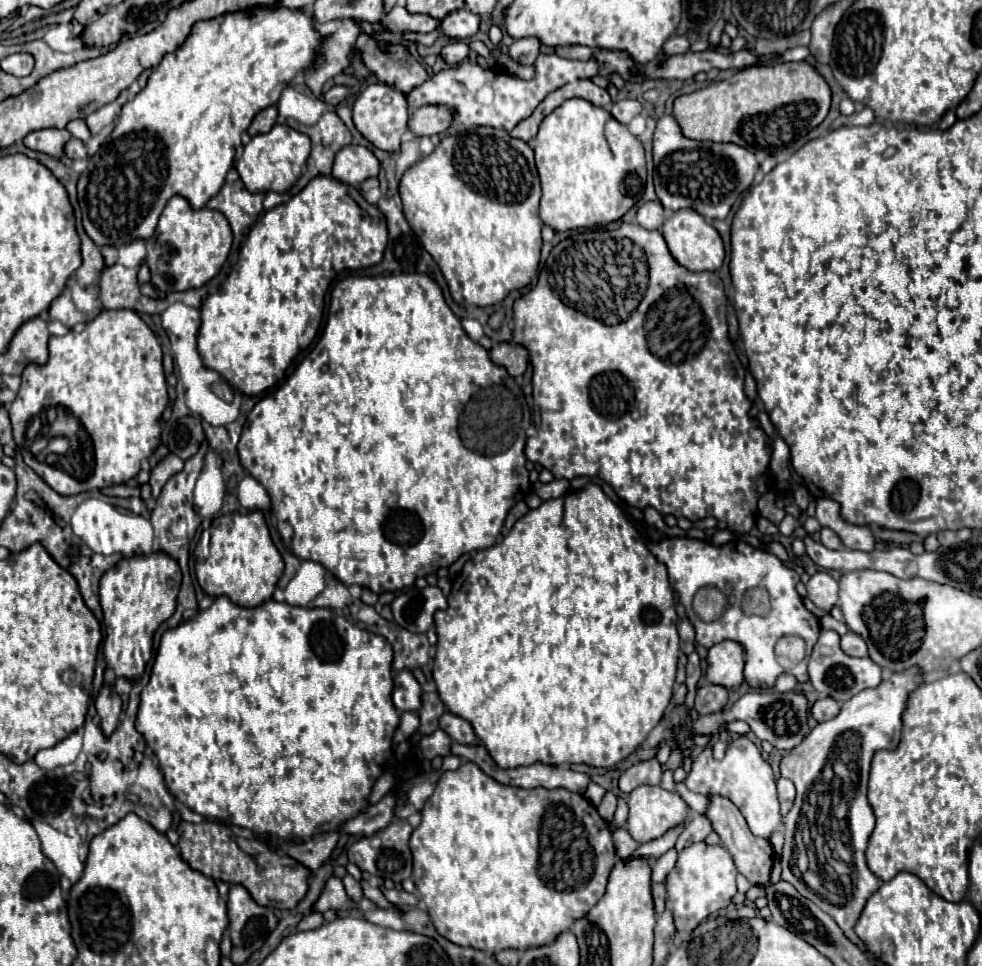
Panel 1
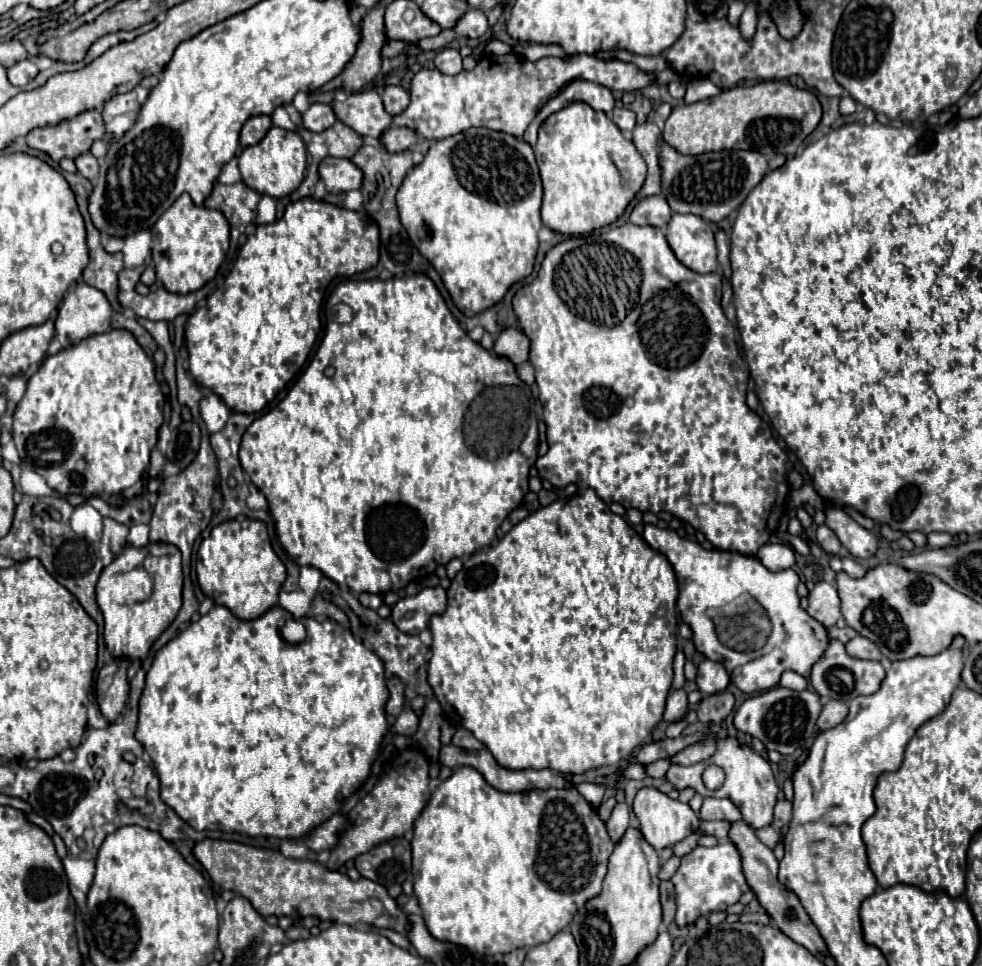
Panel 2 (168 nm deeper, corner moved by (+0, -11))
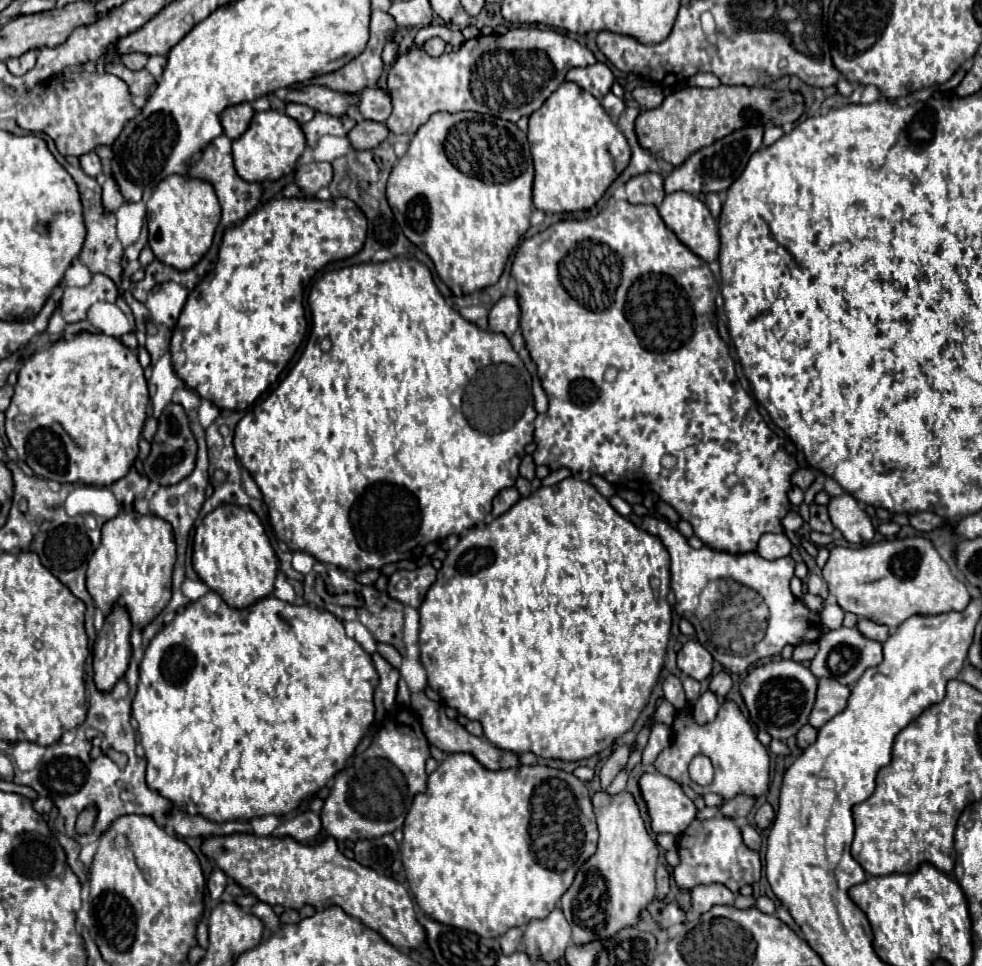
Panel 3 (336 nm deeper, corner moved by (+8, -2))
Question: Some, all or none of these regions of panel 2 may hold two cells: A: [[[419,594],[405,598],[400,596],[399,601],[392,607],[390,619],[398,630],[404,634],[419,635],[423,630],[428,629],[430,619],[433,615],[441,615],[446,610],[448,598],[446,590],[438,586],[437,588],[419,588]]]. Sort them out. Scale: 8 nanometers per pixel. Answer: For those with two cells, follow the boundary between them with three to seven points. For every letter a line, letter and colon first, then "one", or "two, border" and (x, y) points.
A: one

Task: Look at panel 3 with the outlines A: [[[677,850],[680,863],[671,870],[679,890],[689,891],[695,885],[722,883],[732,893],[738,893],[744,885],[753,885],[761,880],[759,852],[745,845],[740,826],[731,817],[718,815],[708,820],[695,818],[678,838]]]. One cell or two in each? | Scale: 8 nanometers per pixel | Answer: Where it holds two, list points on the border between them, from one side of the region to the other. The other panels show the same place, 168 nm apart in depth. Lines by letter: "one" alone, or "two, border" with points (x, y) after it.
A: one

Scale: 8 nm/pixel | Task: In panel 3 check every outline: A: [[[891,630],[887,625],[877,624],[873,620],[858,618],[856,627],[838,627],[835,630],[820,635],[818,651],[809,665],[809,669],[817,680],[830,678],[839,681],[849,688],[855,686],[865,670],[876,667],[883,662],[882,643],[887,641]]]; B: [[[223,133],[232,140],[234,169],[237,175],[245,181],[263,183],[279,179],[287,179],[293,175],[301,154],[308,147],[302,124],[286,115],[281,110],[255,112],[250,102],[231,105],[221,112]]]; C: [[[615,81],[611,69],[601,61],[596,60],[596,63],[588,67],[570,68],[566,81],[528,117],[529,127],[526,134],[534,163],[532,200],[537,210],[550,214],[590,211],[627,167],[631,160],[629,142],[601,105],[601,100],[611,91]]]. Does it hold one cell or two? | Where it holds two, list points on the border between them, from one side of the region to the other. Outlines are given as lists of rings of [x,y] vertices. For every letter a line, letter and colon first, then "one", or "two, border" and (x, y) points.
A: two, border (856, 626), (867, 637), (877, 640), (881, 644)
B: two, border (255, 112), (248, 126), (239, 136), (232, 140)
C: two, border (566, 81), (571, 80), (582, 88), (589, 90), (600, 100)

